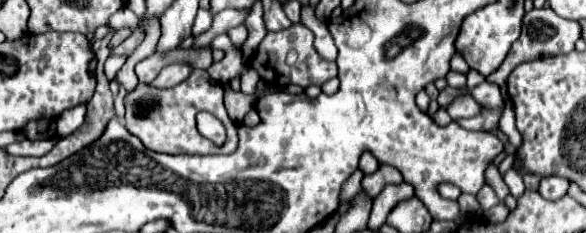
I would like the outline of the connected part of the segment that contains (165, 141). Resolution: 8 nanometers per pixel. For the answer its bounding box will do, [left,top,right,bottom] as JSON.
[124,69,238,155]

